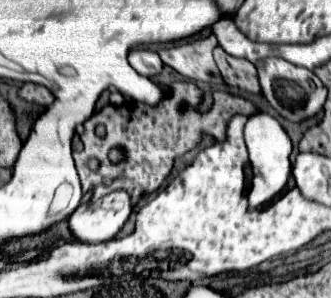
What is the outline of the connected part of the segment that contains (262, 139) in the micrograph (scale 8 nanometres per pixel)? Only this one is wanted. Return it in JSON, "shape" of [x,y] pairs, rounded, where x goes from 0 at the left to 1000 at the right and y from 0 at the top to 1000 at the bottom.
{"shape":[[[767,379],[749,393],[737,426],[737,466],[749,500],[752,544],[764,577],[761,634],[755,634],[755,695],[792,695],[816,681],[870,614],[876,594],[876,513],[882,480],[846,413],[810,379]]]}

